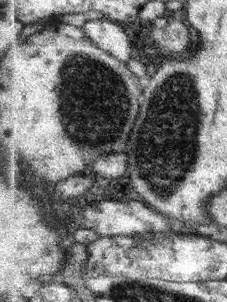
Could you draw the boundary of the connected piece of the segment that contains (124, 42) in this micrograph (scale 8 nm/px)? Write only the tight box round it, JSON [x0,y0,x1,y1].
[82,18,132,62]

